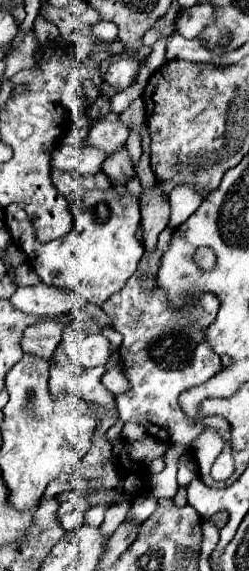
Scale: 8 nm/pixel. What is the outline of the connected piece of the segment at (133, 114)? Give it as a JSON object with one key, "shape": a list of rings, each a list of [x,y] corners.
{"shape":[[[137,97],[121,115],[119,119],[135,129],[139,135],[141,135],[141,149],[143,153],[149,153],[149,143],[151,143],[151,137],[149,137],[149,129],[147,129],[147,121],[145,121],[145,103],[141,97]]]}

